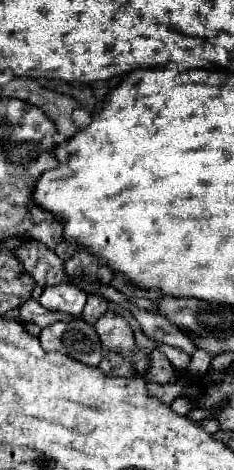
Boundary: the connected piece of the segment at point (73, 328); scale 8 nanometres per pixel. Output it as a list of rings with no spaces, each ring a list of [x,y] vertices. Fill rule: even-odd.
[[[85,320],[73,322],[55,322],[41,330],[41,346],[45,350],[57,350],[73,360],[85,362],[89,366],[99,366],[103,360],[103,348],[93,324]]]

